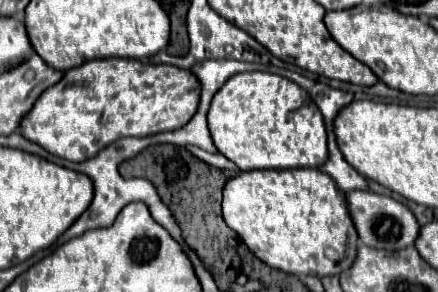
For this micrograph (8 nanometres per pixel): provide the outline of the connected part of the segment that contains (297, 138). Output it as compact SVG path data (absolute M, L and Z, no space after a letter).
M237 73L215 93L207 123L221 155L239 169L289 169L321 167L327 161L327 133L321 111L293 81L263 73Z

